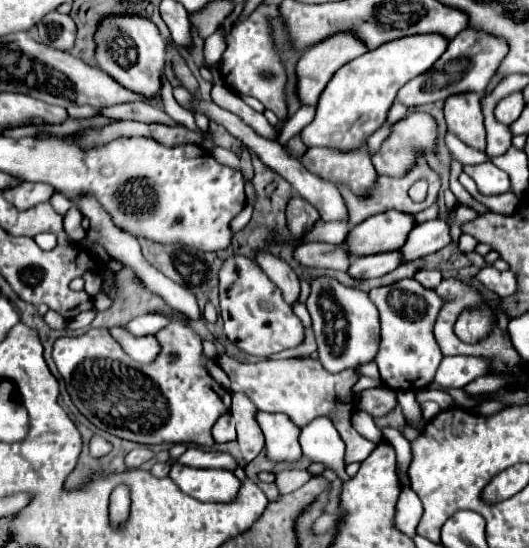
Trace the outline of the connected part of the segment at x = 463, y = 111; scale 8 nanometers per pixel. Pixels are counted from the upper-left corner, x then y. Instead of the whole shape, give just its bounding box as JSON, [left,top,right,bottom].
[444,91,486,151]

